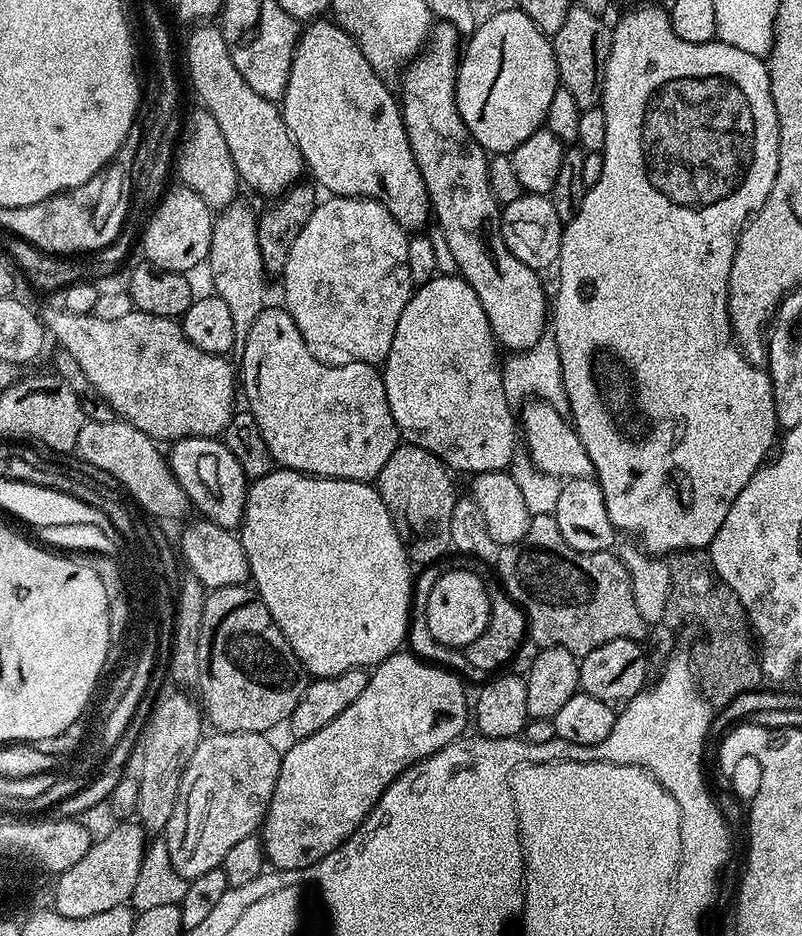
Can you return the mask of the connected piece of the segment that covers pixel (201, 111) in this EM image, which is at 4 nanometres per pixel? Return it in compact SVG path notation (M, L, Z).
M196 106L196 109L188 116L188 121L183 121L182 131L178 136L178 147L174 152L174 172L180 175L179 183L185 188L194 190L202 202L213 210L225 208L226 205L233 203L237 199L236 191L242 188L242 181L238 170L234 166L234 158L230 158L230 146L226 146L226 137L222 130L218 130L218 121L214 119L214 114L210 114L207 108Z

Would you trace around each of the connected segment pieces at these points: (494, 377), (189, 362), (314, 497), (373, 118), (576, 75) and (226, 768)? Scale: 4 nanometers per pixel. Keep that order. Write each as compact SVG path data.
M437 274L431 280L419 285L413 291L410 302L406 302L406 310L398 318L398 326L394 330L394 342L390 342L390 354L382 361L382 375L386 386L386 398L390 402L390 414L394 414L394 422L398 426L401 437L407 443L418 446L430 454L434 454L447 464L453 473L468 472L502 472L509 467L512 455L518 448L518 424L514 419L514 408L510 403L506 390L504 389L504 374L502 371L501 357L496 357L498 345L492 335L492 327L486 318L486 310L482 310L482 302L478 302L478 294L459 274Z
M56 306L56 308L48 308L42 312L42 323L47 335L51 339L53 336L60 343L59 347L68 352L70 358L74 358L74 362L78 362L78 366L82 366L82 374L86 374L91 391L102 397L116 412L119 419L133 424L138 430L142 430L142 434L152 437L157 442L163 442L163 440L175 442L185 440L188 436L219 437L234 415L234 409L237 407L237 405L235 406L236 396L238 400L238 376L234 371L233 361L231 364L227 355L215 356L214 354L206 354L206 350L198 350L198 346L194 346L194 342L190 342L190 338L186 338L183 327L175 319L134 310L130 314L125 314L123 318L106 322L106 318L98 318L95 314L74 314L73 312L65 312L63 307Z
M277 467L270 474L249 483L244 517L238 535L242 542L242 550L248 559L251 583L262 598L262 602L266 602L266 610L270 610L278 630L282 630L286 642L290 642L290 650L294 650L305 672L319 678L337 676L351 668L368 670L401 651L408 635L408 618L412 610L414 568L408 559L408 551L404 548L402 538L390 518L390 510L386 510L379 492L371 483L362 480L330 480L322 476L306 476L303 472L291 472L288 468Z
M317 18L307 25L300 33L300 39L296 42L296 49L292 55L292 65L290 66L290 74L288 75L288 85L284 91L284 99L282 101L282 111L284 113L284 123L288 127L288 133L294 138L294 142L298 146L298 150L302 154L307 171L312 172L311 179L315 181L321 189L323 187L325 193L332 196L366 196L370 200L377 200L380 204L386 206L386 210L390 210L390 214L405 230L420 230L427 220L430 220L430 205L428 203L428 191L422 182L422 174L418 170L418 162L414 158L414 154L410 150L410 142L408 135L404 129L404 118L402 109L394 97L394 92L384 86L386 84L385 77L376 73L370 66L370 62L366 60L362 50L357 46L354 37L350 33L346 33L328 18Z
M573 6L566 14L566 22L562 22L562 27L551 37L560 84L570 90L582 110L597 107L604 94L604 71L612 45L612 28L600 20L603 19L597 13Z
M213 731L211 735L208 734L203 737L200 745L194 751L194 756L190 758L189 765L186 766L184 776L181 778L180 789L177 792L177 800L174 802L173 814L170 815L168 827L162 833L163 839L168 843L170 862L173 864L174 870L187 881L198 878L200 874L204 874L208 870L221 867L226 858L226 853L242 838L253 835L263 825L264 815L268 813L268 807L270 806L270 798L274 794L274 782L278 782L281 753L279 751L276 752L275 746L268 741L269 737L265 733Z

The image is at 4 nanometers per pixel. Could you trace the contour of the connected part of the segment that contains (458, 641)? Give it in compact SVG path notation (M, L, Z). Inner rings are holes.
M456 568L453 572L441 571L438 582L434 582L434 590L430 590L430 602L426 606L426 622L432 637L447 648L461 650L474 642L482 630L486 630L486 622L490 618L490 602L484 576L464 568Z

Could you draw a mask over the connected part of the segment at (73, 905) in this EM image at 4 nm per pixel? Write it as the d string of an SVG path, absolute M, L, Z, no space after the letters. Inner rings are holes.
M119 821L114 826L104 838L93 841L86 854L77 857L72 866L57 877L52 904L60 915L70 919L86 918L125 905L131 899L148 840L137 821Z

